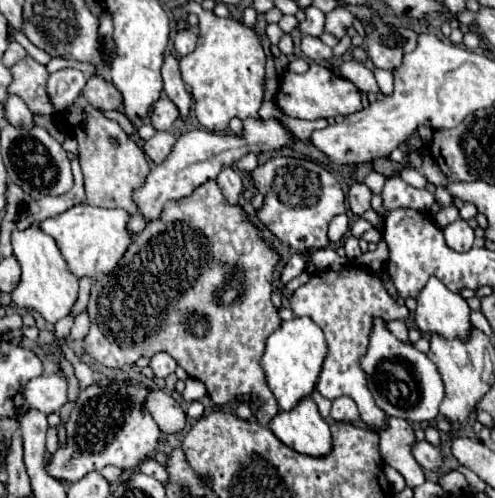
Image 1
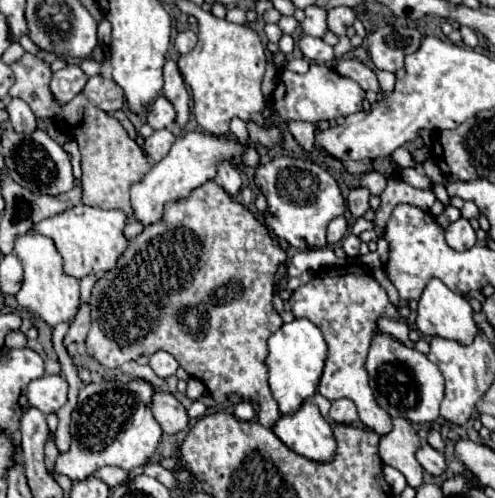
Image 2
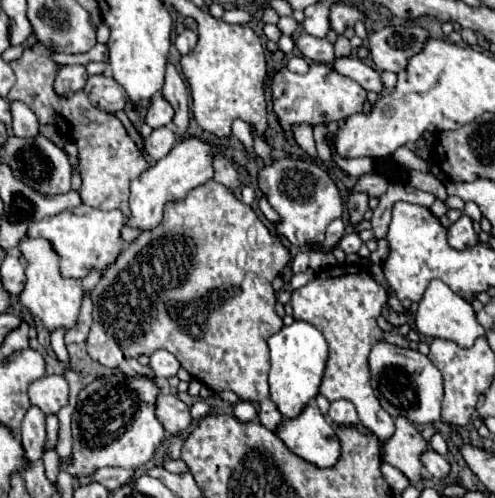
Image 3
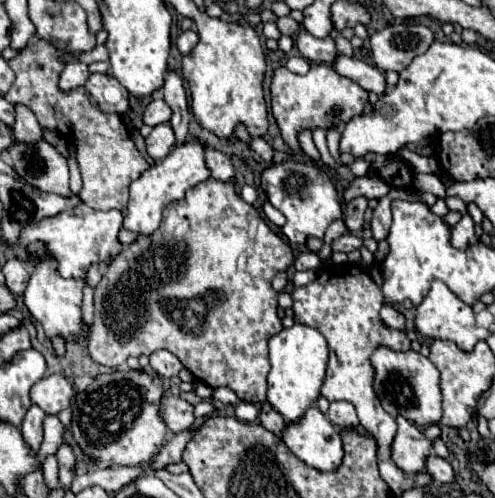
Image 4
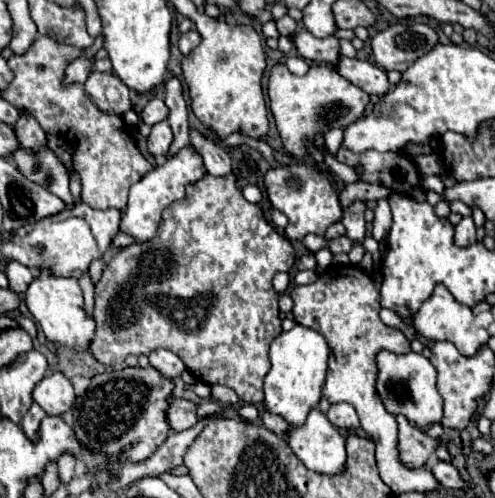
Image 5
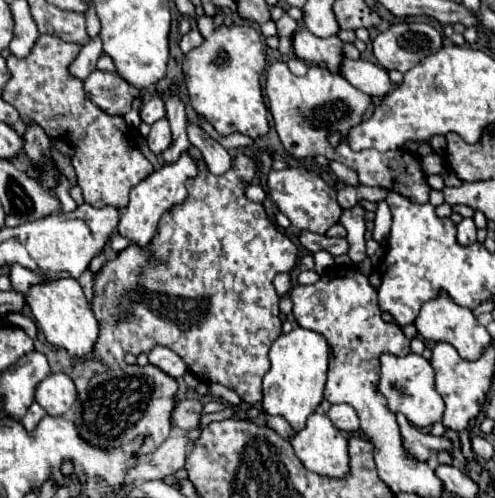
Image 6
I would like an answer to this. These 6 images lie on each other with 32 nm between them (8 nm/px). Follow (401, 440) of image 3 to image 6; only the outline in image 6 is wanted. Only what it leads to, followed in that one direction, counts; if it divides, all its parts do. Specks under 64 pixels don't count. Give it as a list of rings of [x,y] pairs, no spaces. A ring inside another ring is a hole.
[[[396,414],[396,416],[398,416],[402,440],[404,440],[404,448],[408,448],[410,456],[416,456],[418,460],[428,460],[430,454],[434,454],[434,452],[442,452],[442,450],[444,452],[452,452],[452,442],[448,438],[429,434],[432,426],[422,428],[422,432],[420,432],[418,428],[414,428],[406,420],[404,414]]]

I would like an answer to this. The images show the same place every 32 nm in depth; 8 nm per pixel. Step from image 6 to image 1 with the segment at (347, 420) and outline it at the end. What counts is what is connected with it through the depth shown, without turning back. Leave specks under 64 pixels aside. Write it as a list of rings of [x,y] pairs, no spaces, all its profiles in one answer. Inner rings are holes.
[[[336,398],[332,402],[330,418],[334,422],[354,422],[354,420],[358,420],[358,408],[356,408],[354,400],[352,398]]]

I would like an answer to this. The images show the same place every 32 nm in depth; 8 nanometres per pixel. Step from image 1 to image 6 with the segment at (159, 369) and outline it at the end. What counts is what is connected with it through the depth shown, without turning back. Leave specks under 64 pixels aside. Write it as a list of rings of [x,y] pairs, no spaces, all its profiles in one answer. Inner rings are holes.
[[[154,346],[148,352],[148,360],[150,360],[150,364],[156,364],[164,372],[168,372],[168,376],[172,376],[172,378],[180,378],[188,372],[188,366],[184,364],[184,360],[166,346]]]

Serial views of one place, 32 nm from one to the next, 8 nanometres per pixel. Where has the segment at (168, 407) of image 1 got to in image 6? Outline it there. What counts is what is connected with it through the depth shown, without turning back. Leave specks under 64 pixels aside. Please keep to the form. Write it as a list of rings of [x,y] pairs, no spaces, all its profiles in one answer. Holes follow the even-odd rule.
[[[180,400],[176,404],[176,412],[172,412],[172,422],[174,426],[182,430],[192,430],[200,426],[200,416],[202,416],[204,404],[200,400]]]

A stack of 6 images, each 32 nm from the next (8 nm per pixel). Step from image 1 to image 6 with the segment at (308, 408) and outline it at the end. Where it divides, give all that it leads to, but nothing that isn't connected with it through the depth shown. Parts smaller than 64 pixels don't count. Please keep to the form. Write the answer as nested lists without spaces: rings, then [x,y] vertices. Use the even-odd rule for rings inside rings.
[[[314,412],[308,422],[306,428],[296,432],[296,436],[290,440],[292,448],[296,452],[296,456],[302,460],[302,464],[310,470],[316,472],[320,476],[328,476],[328,478],[344,478],[350,472],[350,456],[348,456],[348,438],[324,416]]]

